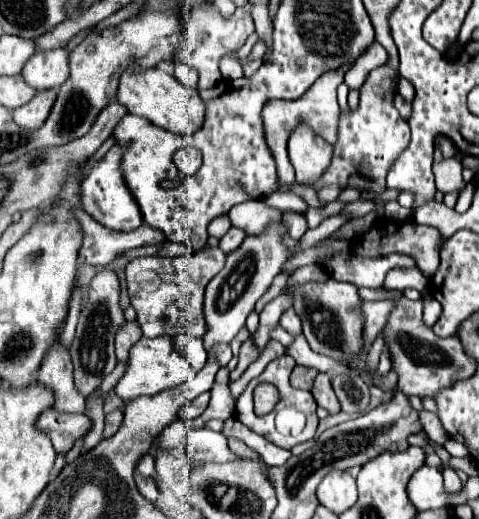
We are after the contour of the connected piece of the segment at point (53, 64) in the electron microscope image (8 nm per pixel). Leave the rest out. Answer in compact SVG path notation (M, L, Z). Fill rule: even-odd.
M36 51L24 65L22 77L36 91L60 87L68 79L68 51Z

